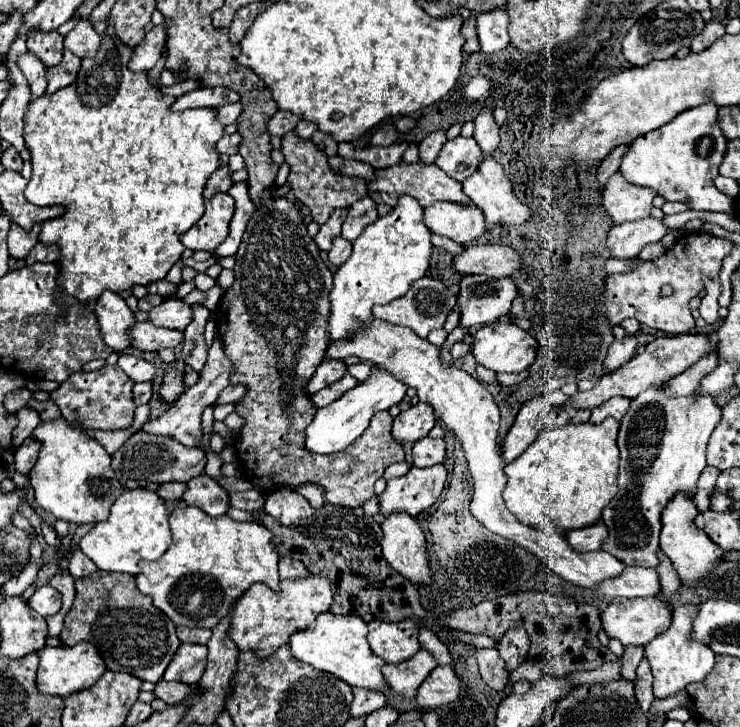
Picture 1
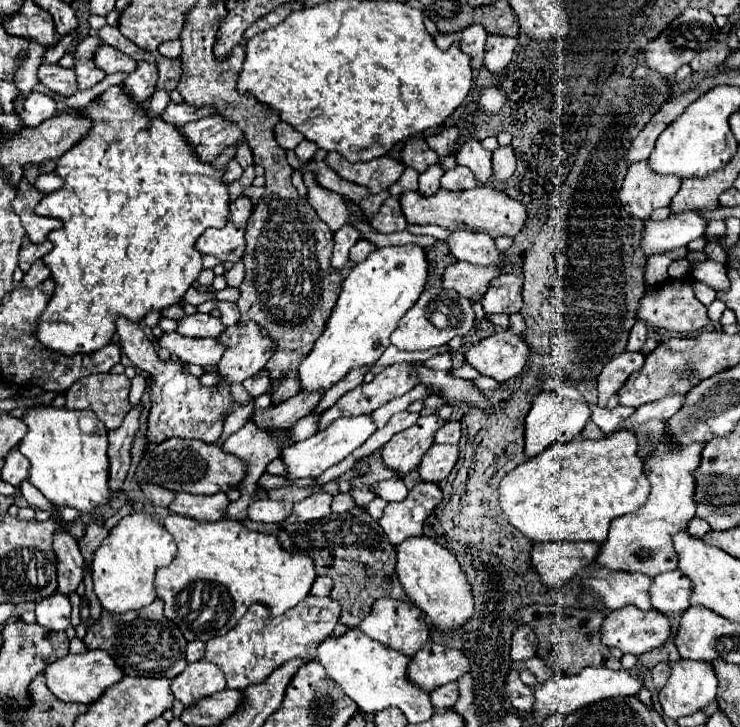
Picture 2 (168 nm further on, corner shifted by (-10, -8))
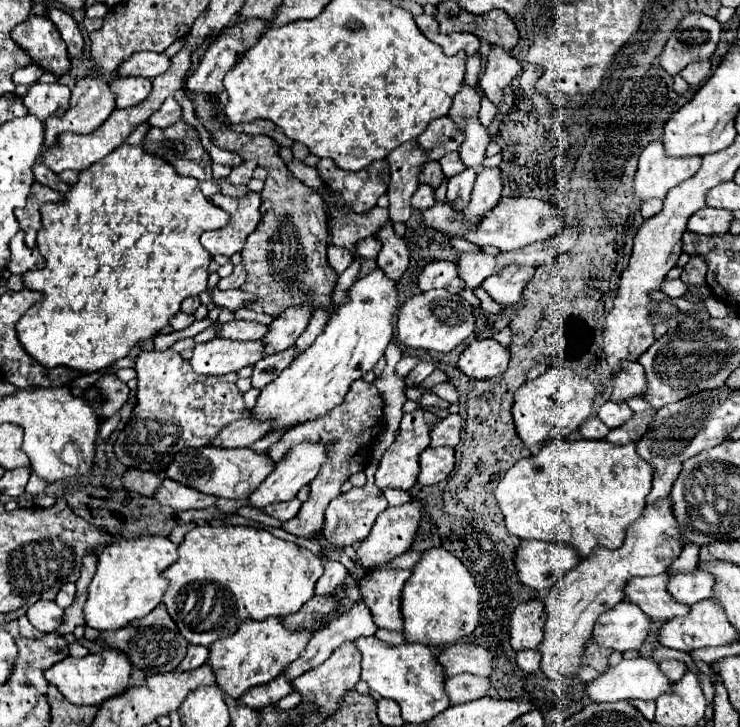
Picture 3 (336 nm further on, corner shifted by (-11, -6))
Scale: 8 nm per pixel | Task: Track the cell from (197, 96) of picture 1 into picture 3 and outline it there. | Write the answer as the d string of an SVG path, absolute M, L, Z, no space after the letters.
M170 96L170 98L162 104L162 108L156 110L156 112L148 118L148 122L150 122L150 126L156 126L156 128L168 128L168 126L172 126L174 122L178 122L180 118L182 118L182 106Z

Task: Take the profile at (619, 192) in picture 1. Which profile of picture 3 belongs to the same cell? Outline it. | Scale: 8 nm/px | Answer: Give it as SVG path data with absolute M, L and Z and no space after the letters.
M650 142L638 162L634 176L634 196L642 202L650 198L664 200L668 190L696 174L702 158L668 158L664 154L662 142Z

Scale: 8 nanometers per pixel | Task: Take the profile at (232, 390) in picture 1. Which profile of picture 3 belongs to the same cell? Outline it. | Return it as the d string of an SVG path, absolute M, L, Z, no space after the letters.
M294 346L280 352L280 354L272 354L262 358L260 362L256 362L256 366L252 368L252 386L262 390L264 386L268 386L272 380L276 380L276 376L280 376L280 372L290 366L290 362L294 360Z

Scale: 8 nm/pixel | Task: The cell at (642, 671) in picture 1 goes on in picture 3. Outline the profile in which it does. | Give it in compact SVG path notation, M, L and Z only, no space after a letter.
M664 660L664 662L660 662L660 670L666 674L668 680L678 682L686 672L686 664L680 660Z

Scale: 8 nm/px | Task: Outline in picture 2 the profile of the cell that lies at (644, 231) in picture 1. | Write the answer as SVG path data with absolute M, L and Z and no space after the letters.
M699 212L671 214L663 222L645 220L643 252L645 256L663 254L679 246L687 246L691 240L705 234L707 220Z

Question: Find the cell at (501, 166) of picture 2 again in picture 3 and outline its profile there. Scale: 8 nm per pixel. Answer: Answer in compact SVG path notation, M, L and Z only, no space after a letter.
M498 166L484 168L476 178L470 204L464 210L466 218L470 222L476 222L476 218L480 218L484 212L496 206L500 194L502 194L502 170Z

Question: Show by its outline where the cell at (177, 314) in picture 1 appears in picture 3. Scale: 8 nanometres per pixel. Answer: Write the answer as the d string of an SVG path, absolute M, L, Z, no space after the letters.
M230 320L226 324L218 324L218 336L230 340L260 340L266 334L266 326L260 322L246 320Z

